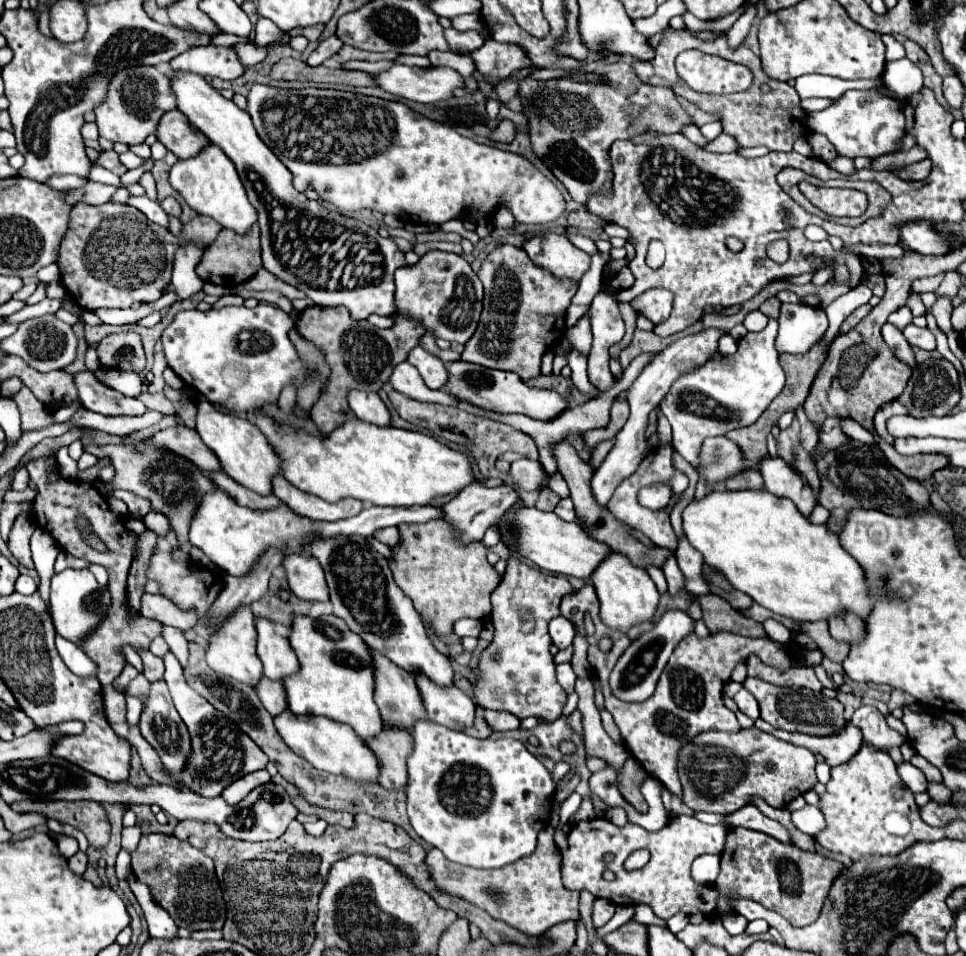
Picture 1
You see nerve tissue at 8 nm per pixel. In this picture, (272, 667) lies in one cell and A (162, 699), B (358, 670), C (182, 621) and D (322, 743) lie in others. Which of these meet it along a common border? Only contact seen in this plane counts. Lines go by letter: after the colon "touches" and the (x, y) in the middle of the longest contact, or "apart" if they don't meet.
A: apart
B: touches (296, 657)
C: apart
D: apart

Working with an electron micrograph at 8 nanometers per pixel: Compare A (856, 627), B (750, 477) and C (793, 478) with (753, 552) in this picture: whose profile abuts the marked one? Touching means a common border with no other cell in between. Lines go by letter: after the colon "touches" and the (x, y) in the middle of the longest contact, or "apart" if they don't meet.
A: touches (844, 612)
B: touches (742, 489)
C: touches (788, 499)

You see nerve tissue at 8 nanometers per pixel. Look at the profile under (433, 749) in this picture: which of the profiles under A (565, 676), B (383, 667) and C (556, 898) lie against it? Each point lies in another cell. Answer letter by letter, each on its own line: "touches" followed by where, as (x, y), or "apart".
A: apart
B: touches (415, 721)
C: touches (491, 868)

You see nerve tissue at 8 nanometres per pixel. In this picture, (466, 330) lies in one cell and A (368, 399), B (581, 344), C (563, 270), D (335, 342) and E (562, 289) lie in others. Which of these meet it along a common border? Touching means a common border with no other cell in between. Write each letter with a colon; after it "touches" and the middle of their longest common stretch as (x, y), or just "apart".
A: apart
B: apart
C: apart
D: touches (413, 319)
E: touches (482, 306)

